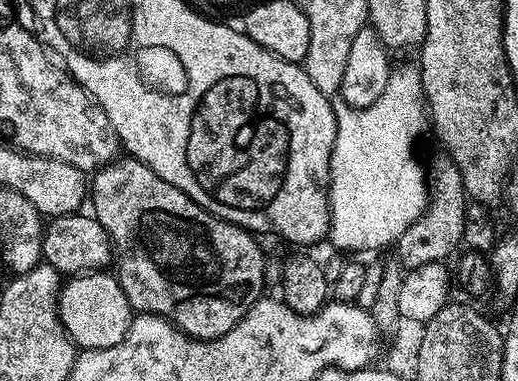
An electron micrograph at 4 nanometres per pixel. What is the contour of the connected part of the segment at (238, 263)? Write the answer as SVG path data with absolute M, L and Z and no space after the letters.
M122 156L102 167L102 169L93 171L92 181L88 186L88 202L89 205L94 205L92 216L102 225L104 232L108 232L110 237L116 266L118 262L116 277L120 288L124 288L124 296L128 296L131 311L140 314L155 314L161 318L167 318L177 330L184 331L189 338L209 340L224 336L224 332L228 332L241 318L245 318L247 312L252 308L252 304L263 297L262 285L266 282L266 258L262 255L261 244L257 242L259 239L242 226L237 226L234 222L226 222L222 218L217 218L214 214L209 214L203 206L196 204L184 192L180 192L180 188L176 188L172 184L168 184L168 180L156 176L156 172L152 172L152 168L148 168L138 159Z

